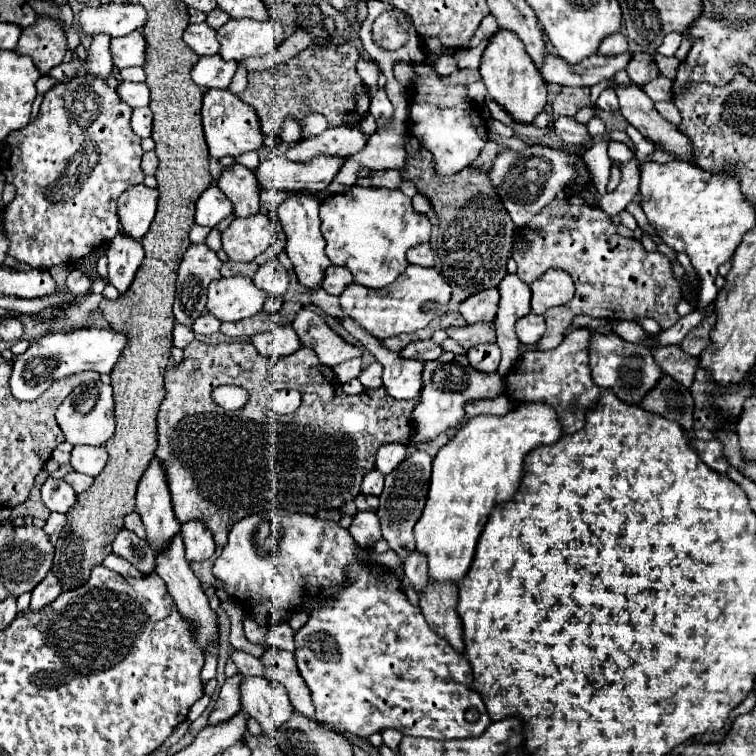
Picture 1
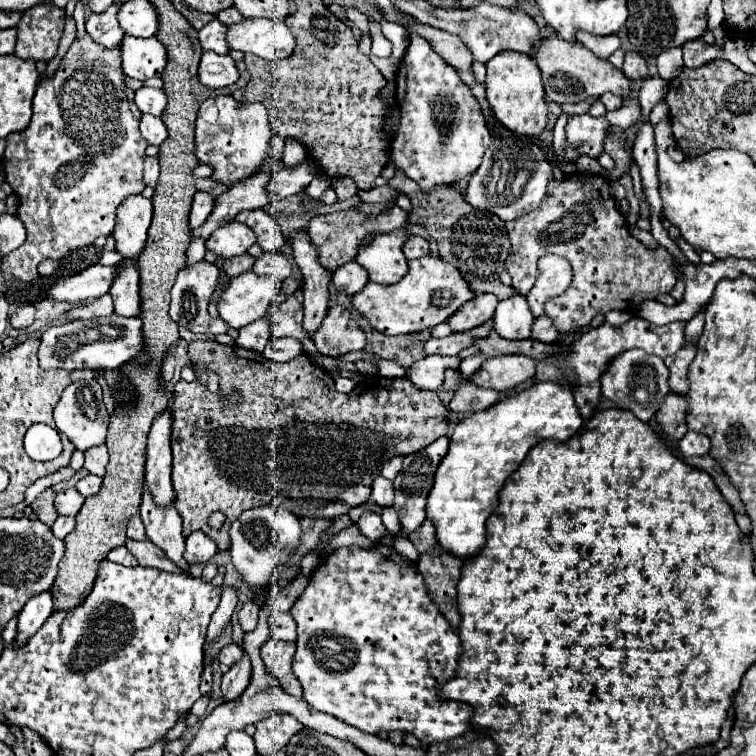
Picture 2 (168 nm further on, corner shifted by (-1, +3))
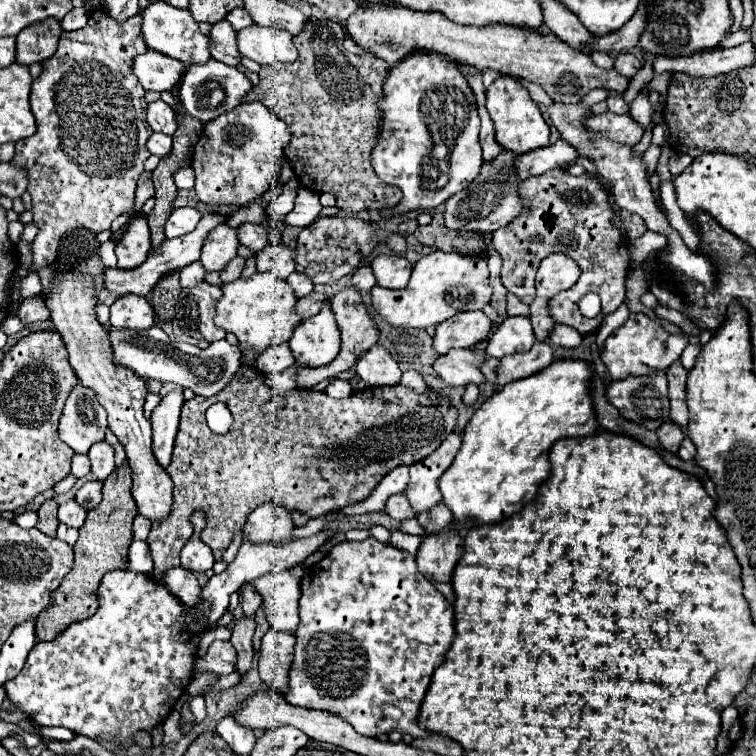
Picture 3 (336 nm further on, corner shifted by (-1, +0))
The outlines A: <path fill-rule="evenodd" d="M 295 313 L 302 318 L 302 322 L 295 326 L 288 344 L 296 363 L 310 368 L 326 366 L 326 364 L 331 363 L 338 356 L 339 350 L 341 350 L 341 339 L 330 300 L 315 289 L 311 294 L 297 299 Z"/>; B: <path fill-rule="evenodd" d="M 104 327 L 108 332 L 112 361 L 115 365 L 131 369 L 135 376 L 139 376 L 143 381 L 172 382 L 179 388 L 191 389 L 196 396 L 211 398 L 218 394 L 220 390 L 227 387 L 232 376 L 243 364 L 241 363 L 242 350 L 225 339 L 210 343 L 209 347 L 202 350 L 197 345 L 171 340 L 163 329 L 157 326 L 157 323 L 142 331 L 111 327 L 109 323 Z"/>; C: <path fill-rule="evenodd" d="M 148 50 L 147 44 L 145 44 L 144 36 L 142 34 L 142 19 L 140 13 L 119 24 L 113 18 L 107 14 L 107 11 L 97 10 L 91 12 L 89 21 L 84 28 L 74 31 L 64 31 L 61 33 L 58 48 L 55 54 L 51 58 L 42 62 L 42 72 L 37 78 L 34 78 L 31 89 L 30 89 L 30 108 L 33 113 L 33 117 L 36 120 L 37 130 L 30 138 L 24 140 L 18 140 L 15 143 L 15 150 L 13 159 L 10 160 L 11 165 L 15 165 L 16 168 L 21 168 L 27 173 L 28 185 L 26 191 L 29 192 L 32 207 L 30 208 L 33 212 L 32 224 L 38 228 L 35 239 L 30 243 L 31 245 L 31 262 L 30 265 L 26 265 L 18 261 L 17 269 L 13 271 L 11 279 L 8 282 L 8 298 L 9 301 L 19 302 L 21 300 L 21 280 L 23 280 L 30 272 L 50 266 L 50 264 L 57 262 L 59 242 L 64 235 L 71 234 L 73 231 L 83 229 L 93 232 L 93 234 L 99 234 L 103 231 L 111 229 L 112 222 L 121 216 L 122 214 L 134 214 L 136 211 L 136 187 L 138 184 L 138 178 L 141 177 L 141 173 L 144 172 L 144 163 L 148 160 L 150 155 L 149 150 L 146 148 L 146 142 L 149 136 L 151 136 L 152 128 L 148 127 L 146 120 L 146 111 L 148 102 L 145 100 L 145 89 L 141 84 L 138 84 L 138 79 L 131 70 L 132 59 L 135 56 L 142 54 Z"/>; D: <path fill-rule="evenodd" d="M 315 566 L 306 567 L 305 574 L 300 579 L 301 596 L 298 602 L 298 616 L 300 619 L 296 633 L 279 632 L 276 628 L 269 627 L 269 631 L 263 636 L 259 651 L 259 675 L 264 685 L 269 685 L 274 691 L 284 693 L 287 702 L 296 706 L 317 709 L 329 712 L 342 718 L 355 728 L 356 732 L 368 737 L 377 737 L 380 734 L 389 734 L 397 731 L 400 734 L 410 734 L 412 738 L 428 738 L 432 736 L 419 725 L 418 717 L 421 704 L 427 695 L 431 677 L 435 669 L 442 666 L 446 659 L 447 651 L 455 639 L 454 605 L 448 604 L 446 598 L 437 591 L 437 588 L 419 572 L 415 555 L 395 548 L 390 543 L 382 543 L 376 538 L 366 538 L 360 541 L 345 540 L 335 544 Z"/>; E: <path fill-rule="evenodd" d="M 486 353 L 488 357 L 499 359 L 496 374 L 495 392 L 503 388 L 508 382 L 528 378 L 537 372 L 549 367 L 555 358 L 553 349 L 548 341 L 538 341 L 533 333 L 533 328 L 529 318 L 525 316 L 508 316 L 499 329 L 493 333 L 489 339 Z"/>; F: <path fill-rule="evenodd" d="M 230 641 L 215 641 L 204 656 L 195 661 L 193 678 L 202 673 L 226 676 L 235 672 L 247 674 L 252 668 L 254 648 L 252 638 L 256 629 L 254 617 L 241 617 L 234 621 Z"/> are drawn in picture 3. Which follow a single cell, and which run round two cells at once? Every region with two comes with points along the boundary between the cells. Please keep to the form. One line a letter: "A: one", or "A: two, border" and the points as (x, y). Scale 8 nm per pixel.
A: two, border (326, 297), (317, 313), (302, 319)
B: one
C: one
D: two, border (294, 634), (293, 658), (287, 676), (288, 688), (284, 693)
E: two, border (538, 341), (527, 351), (511, 353), (499, 359)
F: two, border (230, 641), (235, 651), (235, 669)

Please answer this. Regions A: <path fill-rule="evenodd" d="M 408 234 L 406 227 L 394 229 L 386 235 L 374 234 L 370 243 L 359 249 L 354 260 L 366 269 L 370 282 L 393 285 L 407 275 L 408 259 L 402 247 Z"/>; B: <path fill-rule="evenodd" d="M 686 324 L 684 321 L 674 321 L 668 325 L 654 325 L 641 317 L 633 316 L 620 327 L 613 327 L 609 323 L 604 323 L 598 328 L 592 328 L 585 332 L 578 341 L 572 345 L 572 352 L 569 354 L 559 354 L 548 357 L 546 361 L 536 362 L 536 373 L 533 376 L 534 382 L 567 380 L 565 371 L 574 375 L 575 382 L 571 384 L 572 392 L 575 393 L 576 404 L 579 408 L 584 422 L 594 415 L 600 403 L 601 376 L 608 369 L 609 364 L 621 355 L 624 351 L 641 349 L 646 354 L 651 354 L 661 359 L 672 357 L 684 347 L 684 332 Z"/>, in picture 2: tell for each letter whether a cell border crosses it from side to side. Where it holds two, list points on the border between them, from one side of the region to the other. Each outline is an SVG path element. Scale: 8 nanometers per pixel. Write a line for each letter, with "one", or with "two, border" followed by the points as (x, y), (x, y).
A: one
B: one

